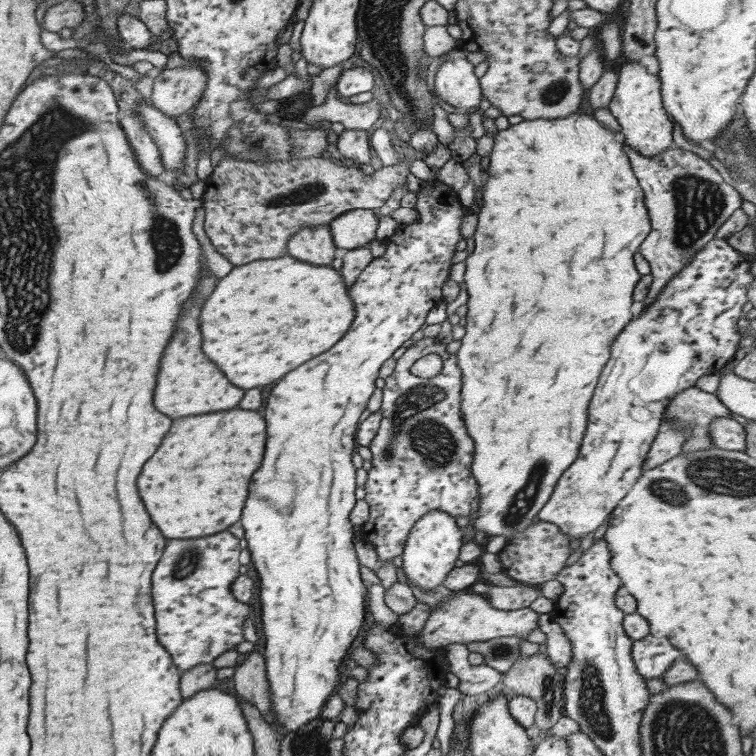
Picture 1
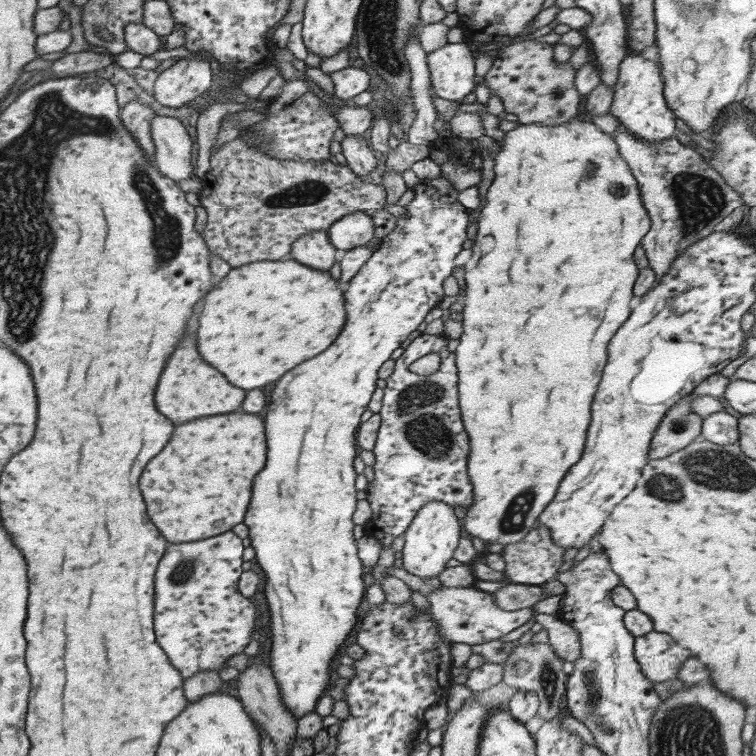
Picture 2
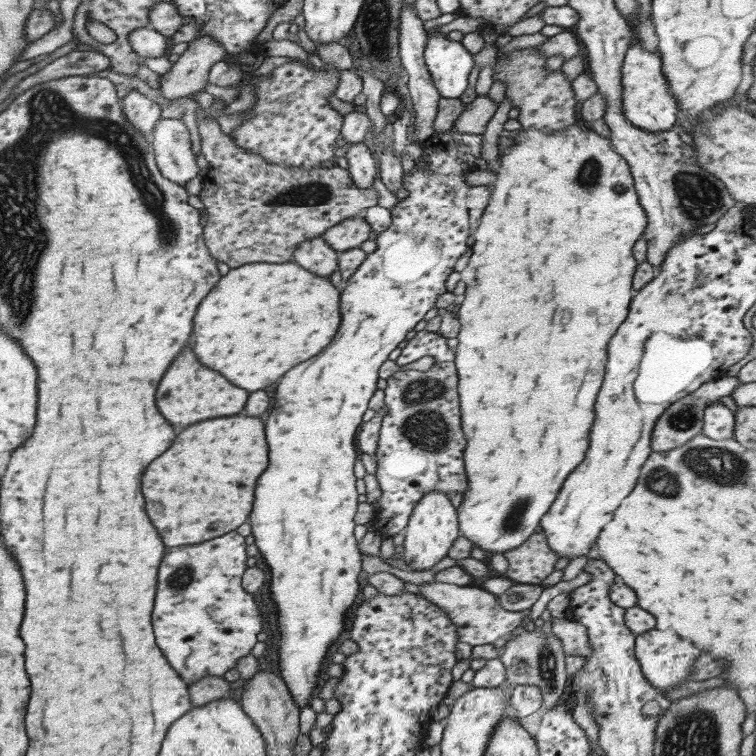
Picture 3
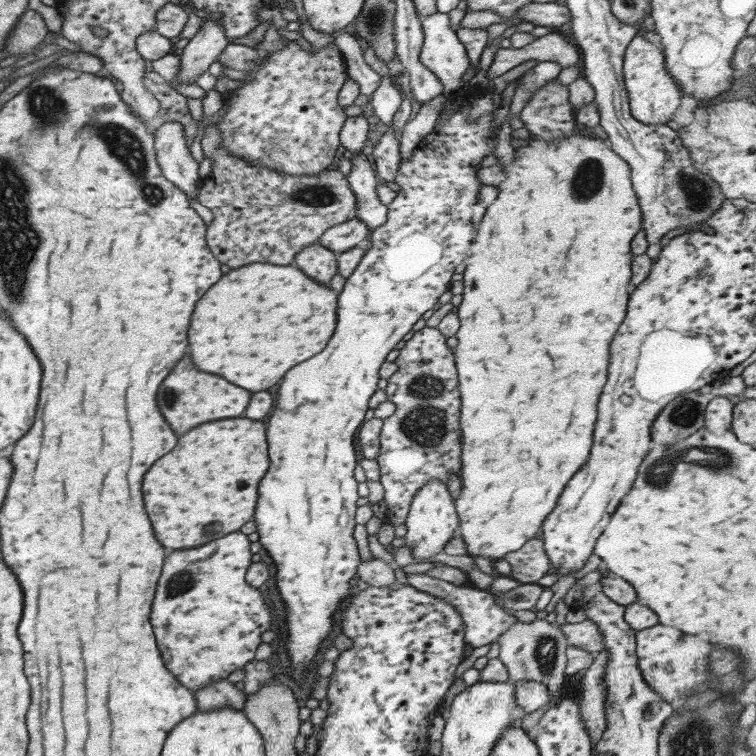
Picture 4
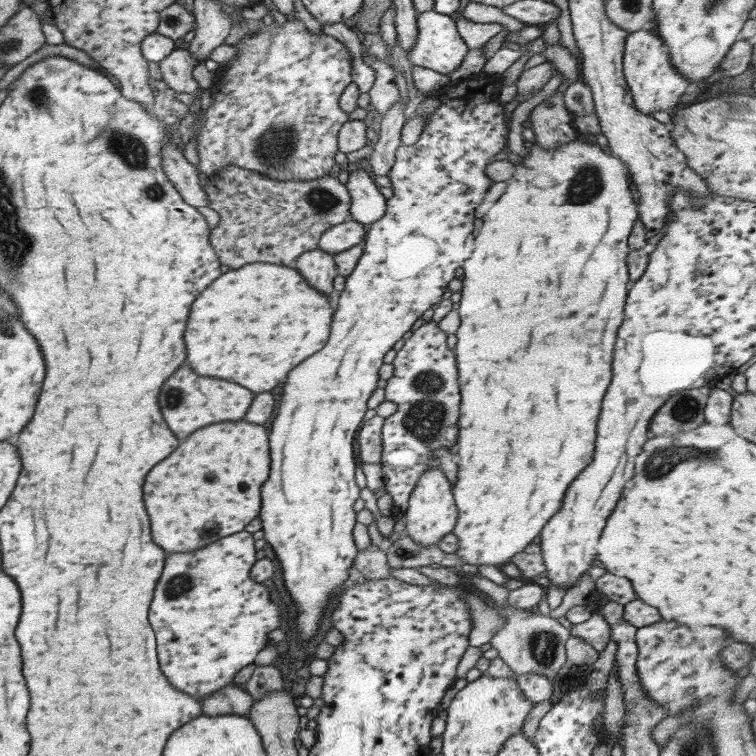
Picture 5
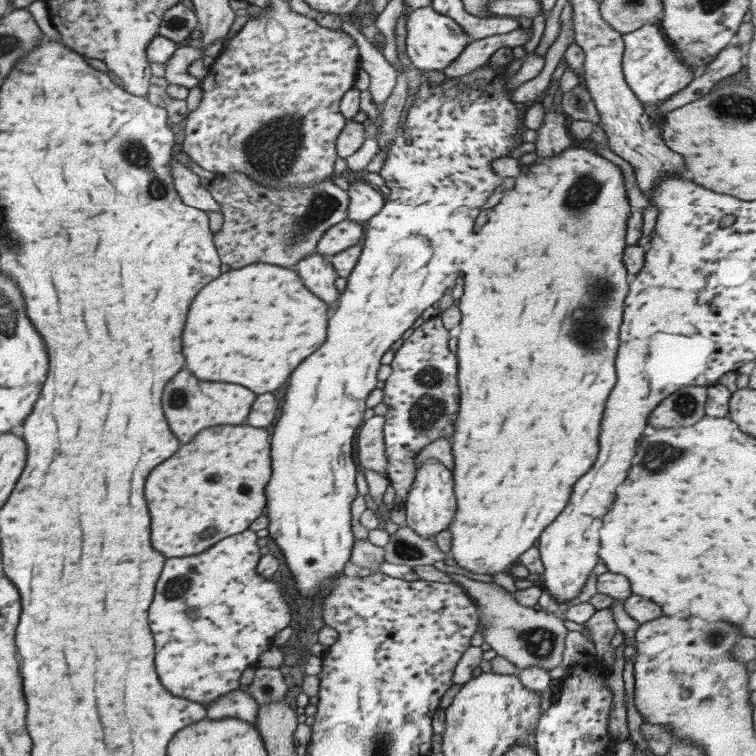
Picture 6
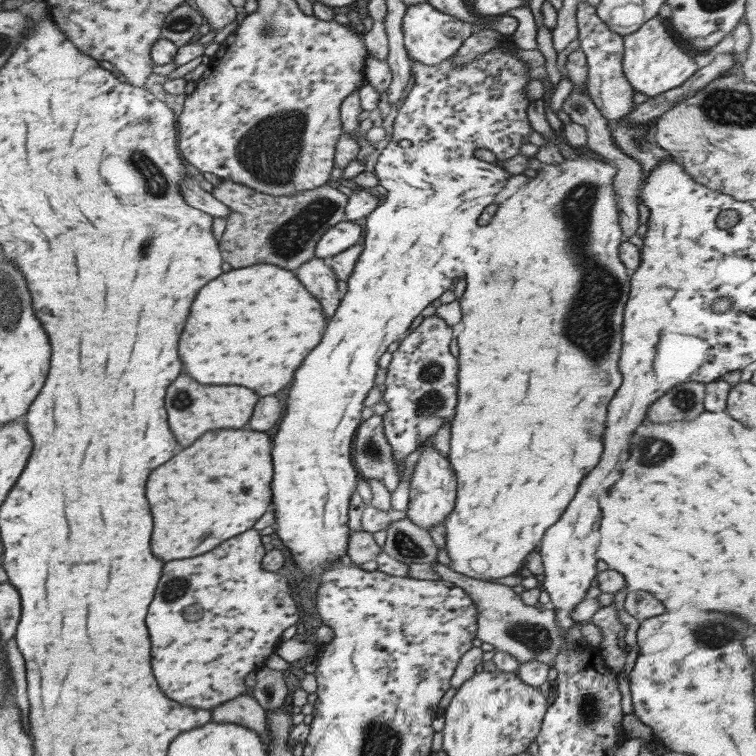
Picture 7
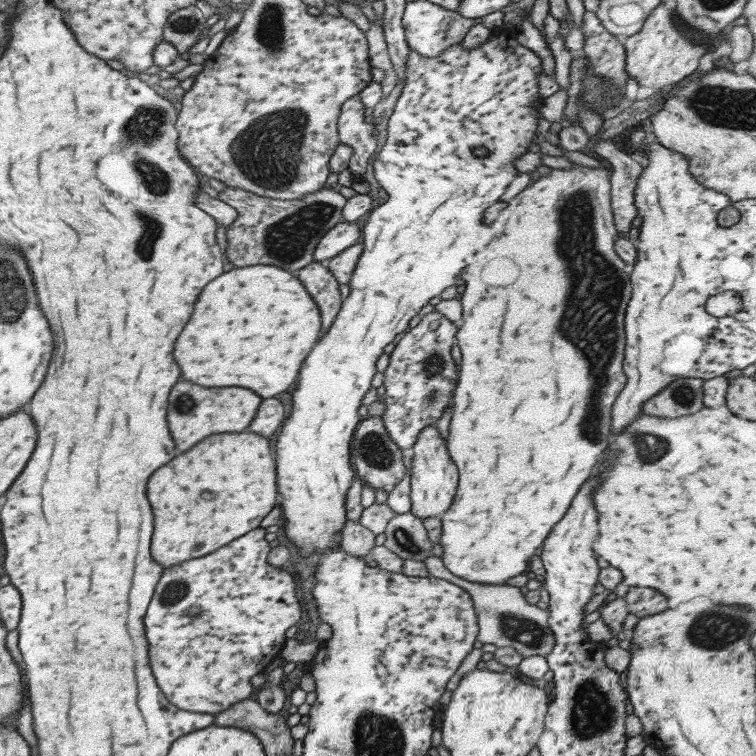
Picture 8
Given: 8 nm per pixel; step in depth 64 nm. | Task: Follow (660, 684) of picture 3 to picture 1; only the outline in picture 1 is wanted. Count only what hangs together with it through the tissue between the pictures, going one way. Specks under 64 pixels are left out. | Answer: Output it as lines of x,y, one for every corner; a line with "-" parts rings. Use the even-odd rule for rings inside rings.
649,633
632,641
631,659
635,672
644,679
659,679
673,662
681,658
681,651
669,644
667,638
655,638

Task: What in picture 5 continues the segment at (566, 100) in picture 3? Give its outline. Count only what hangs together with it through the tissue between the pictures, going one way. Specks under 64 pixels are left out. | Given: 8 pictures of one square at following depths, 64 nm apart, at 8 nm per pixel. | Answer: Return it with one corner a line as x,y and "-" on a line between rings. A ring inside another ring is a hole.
555,92
542,100
529,113
534,134
534,145
542,150
553,150
561,144
569,144
577,137
577,132
572,126
572,115
565,110
563,94

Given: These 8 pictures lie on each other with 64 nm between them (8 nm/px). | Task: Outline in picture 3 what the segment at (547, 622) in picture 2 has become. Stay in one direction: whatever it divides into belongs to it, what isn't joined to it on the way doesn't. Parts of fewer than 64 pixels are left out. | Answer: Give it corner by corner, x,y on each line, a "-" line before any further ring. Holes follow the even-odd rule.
543,610
539,616
543,622
551,622
551,633
561,639
561,649
564,655
583,655
591,652
591,645
587,639
587,628
575,620
553,618
548,610

